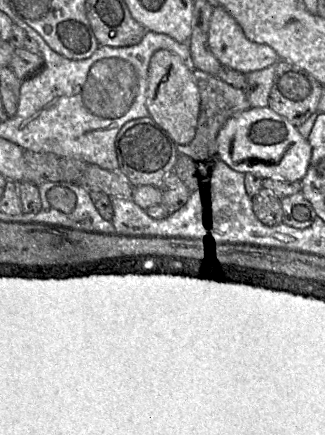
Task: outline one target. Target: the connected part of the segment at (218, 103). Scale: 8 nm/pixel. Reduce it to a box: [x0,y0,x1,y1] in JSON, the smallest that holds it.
[176,69,251,161]

